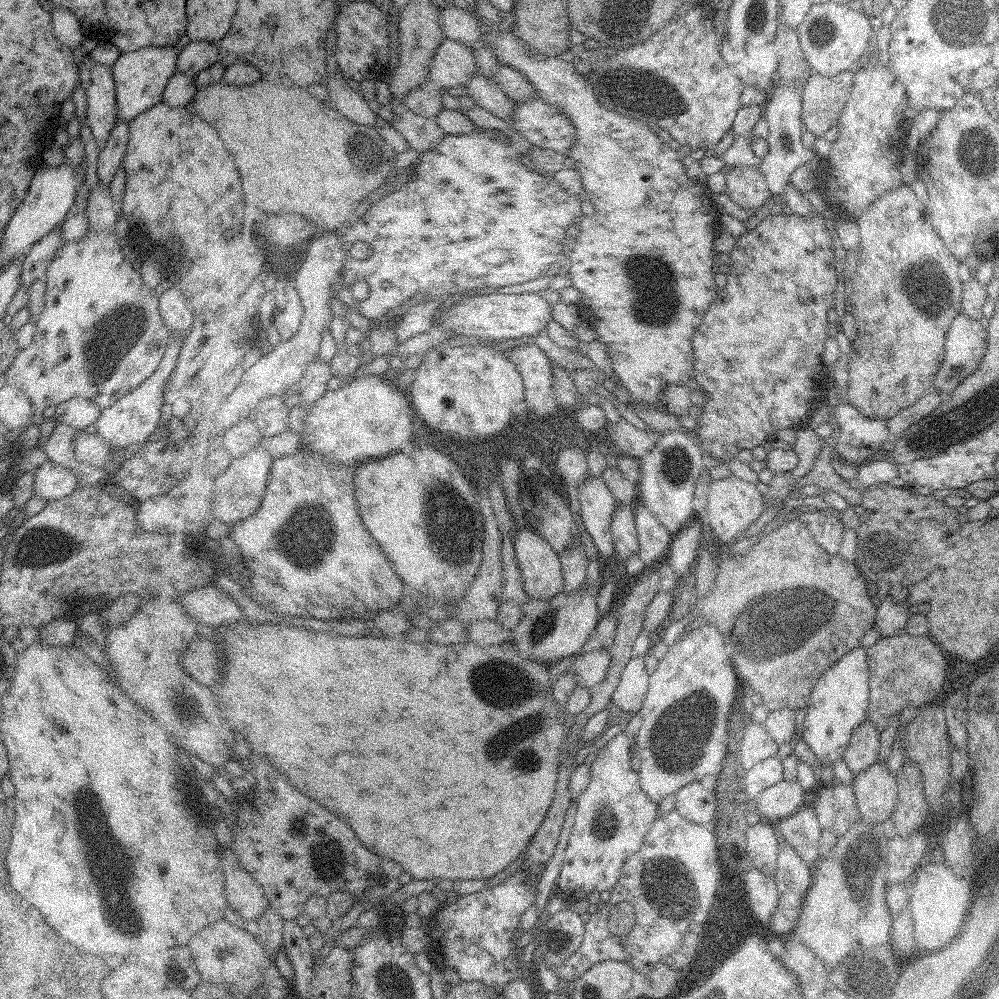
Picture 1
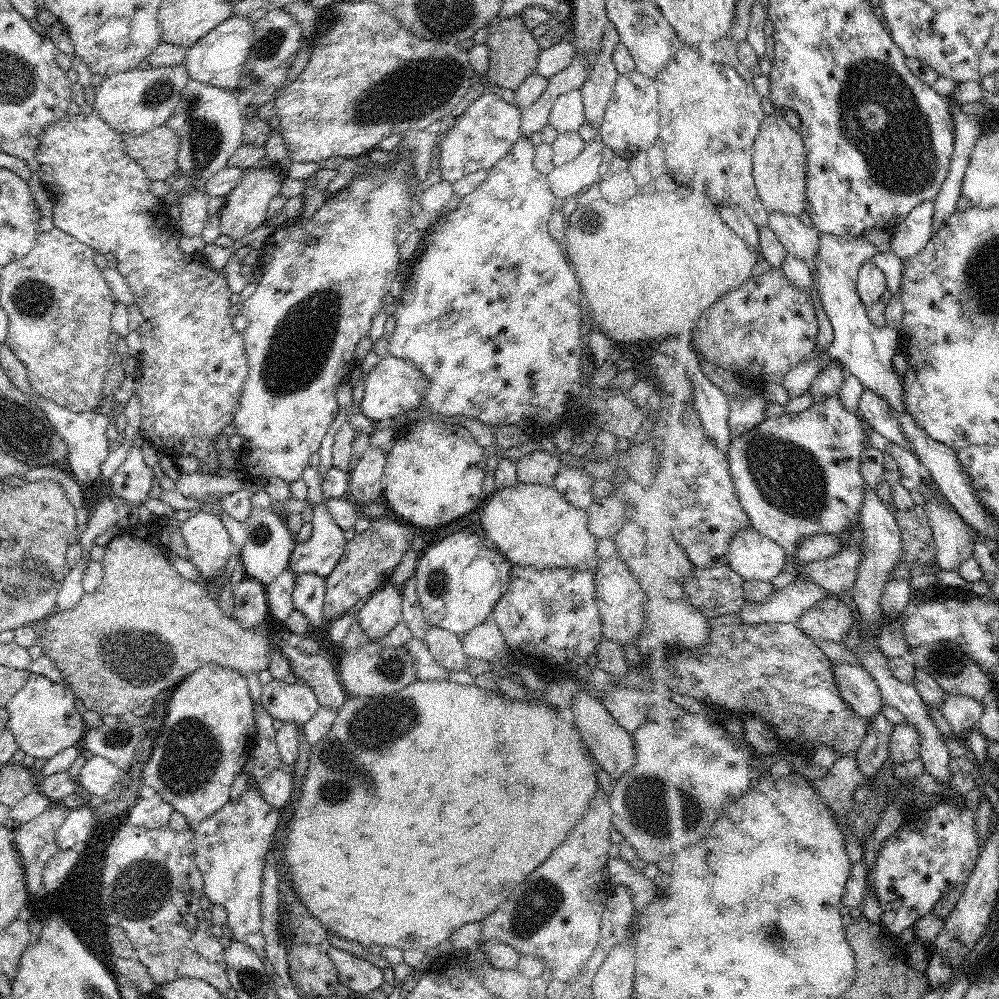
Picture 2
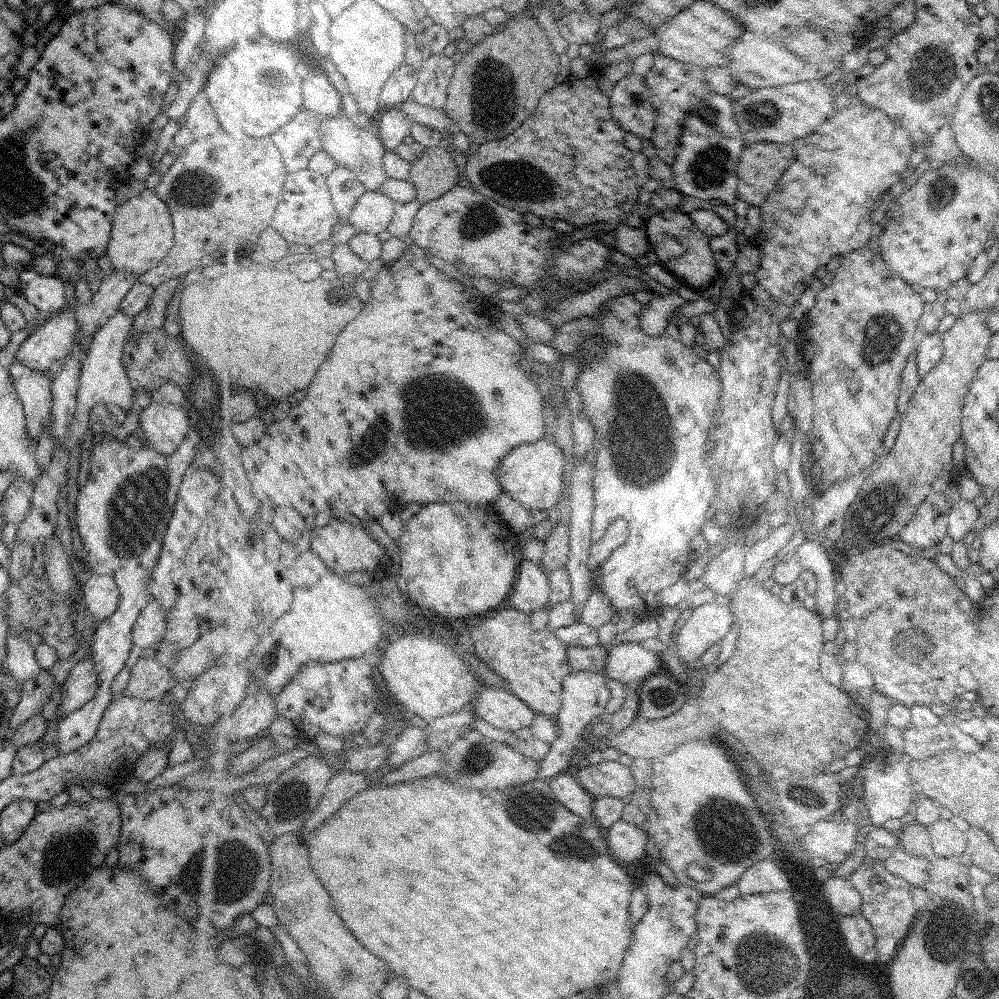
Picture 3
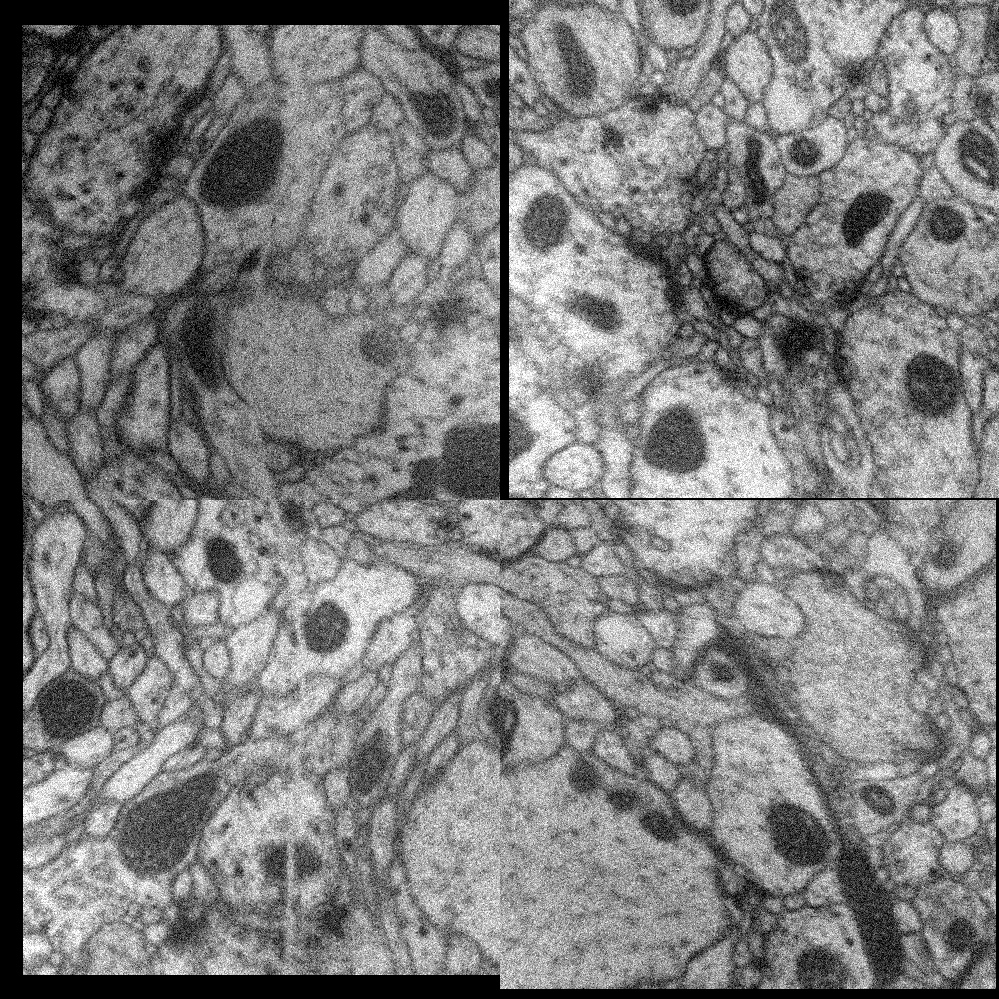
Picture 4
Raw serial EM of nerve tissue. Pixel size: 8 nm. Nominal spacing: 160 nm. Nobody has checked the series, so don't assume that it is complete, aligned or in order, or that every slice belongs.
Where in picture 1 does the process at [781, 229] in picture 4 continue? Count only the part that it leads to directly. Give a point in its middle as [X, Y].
[824, 102]

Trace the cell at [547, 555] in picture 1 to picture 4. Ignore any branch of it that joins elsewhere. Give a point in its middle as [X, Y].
[532, 656]

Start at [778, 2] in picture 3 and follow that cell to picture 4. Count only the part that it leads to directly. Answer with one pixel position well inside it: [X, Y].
[817, 49]

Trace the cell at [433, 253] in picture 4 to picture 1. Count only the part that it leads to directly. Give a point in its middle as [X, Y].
[454, 64]

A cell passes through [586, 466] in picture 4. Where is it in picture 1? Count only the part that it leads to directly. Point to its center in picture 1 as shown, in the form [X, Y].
[501, 317]

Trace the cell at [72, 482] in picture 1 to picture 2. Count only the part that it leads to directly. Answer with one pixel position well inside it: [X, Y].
[827, 622]

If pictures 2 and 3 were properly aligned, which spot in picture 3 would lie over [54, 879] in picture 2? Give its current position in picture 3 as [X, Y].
[862, 943]

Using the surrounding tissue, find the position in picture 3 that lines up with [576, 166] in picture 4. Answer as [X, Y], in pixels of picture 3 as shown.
[497, 170]

